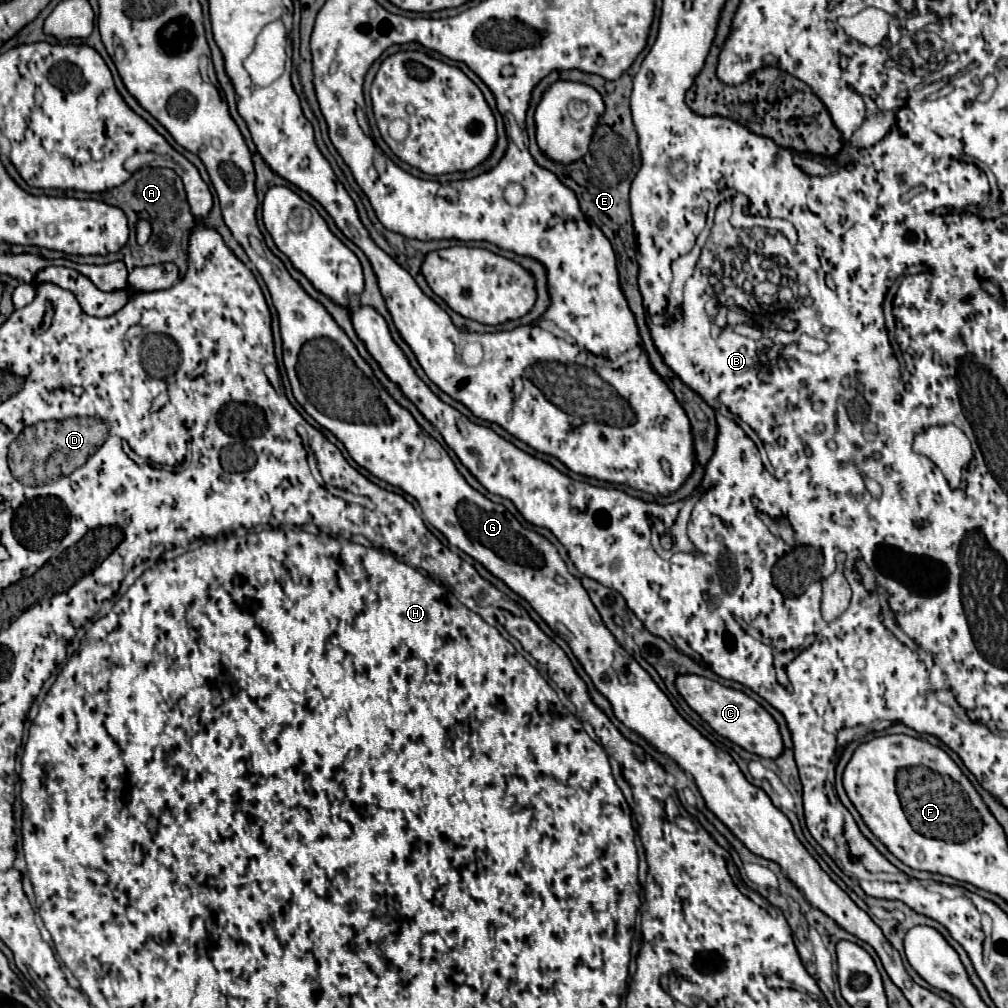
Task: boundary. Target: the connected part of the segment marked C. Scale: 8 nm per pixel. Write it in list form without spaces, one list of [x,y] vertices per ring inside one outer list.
[[[677,675],[675,687],[681,693],[681,697],[687,701],[687,705],[693,711],[697,711],[699,717],[707,721],[713,727],[713,731],[717,731],[721,737],[733,741],[735,745],[759,757],[775,759],[777,755],[781,755],[783,743],[777,723],[755,699],[747,697],[743,691],[735,691],[731,687],[725,687],[717,681],[699,675]]]

